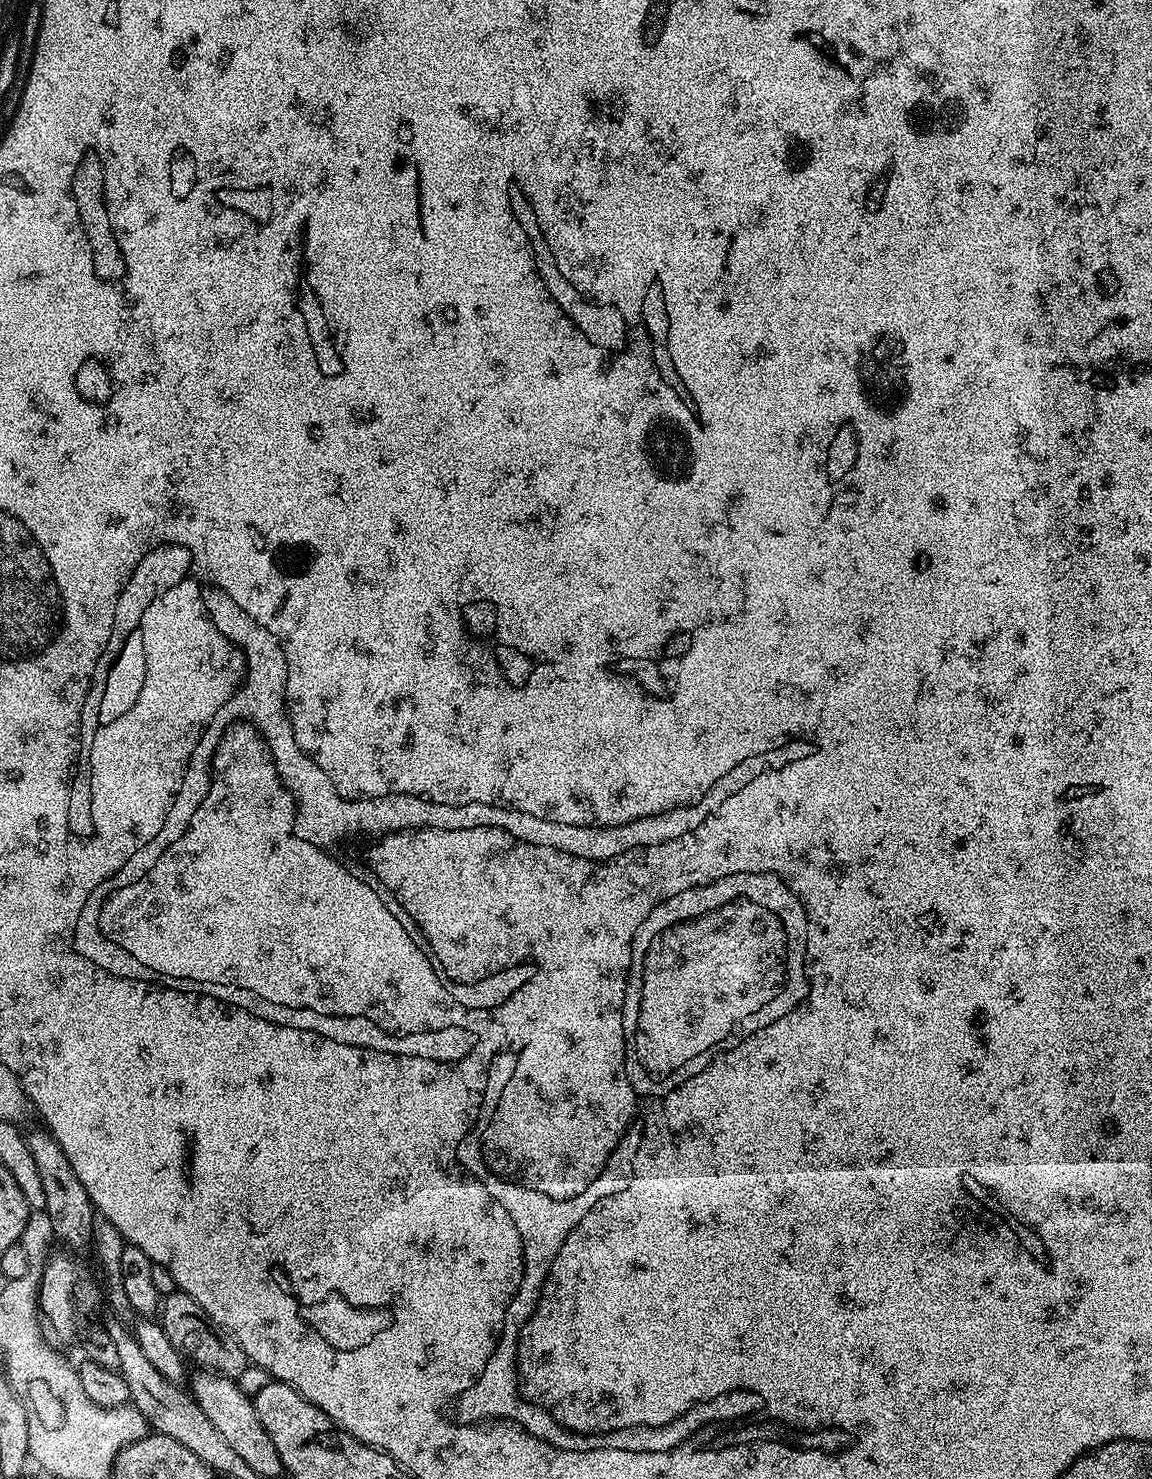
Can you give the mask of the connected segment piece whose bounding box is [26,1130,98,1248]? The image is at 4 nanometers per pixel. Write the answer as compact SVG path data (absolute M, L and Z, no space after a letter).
M29 1131L26 1139L34 1163L38 1165L42 1186L46 1189L46 1206L42 1210L43 1215L50 1218L53 1237L59 1243L61 1240L68 1248L88 1248L93 1243L93 1224L98 1213L92 1207L92 1199L86 1194L86 1186L78 1182L78 1174L74 1174L74 1166L70 1166L70 1158L66 1158L62 1146L58 1146L51 1132L39 1131L32 1133Z

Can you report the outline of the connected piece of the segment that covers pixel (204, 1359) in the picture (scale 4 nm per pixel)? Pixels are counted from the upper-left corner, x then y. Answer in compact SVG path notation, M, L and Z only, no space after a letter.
M179 1290L163 1297L162 1307L158 1312L158 1319L164 1325L166 1338L176 1347L185 1361L192 1360L201 1369L217 1372L219 1376L231 1376L239 1378L242 1370L250 1367L250 1361L246 1350L238 1346L238 1342L232 1336L229 1336L223 1328L217 1326L213 1320L190 1298L190 1294Z

